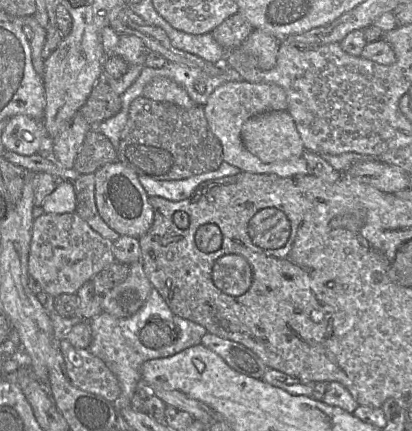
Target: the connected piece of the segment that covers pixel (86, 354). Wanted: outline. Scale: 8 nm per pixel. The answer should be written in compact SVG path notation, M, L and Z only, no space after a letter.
M61 339L58 347L74 387L99 395L111 403L118 399L121 393L119 382L101 359L88 349L72 346L66 339Z

